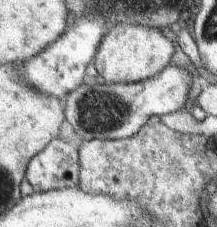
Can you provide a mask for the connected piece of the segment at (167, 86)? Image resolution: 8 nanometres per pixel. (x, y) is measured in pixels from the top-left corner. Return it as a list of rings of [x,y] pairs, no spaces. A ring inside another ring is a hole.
[[[169,66],[157,77],[149,78],[139,83],[119,85],[105,83],[103,85],[94,84],[90,86],[90,88],[95,87],[98,92],[116,96],[118,100],[122,100],[122,104],[128,106],[126,112],[124,112],[122,122],[114,128],[114,132],[108,132],[107,130],[98,131],[95,133],[95,137],[130,138],[137,135],[146,126],[146,120],[150,120],[152,116],[164,116],[164,114],[176,112],[176,110],[180,110],[182,107],[188,108],[190,104],[188,94],[190,94],[190,88],[192,88],[192,79],[192,74],[187,72],[185,68]],[[130,104],[132,104],[132,120],[130,120]]]

